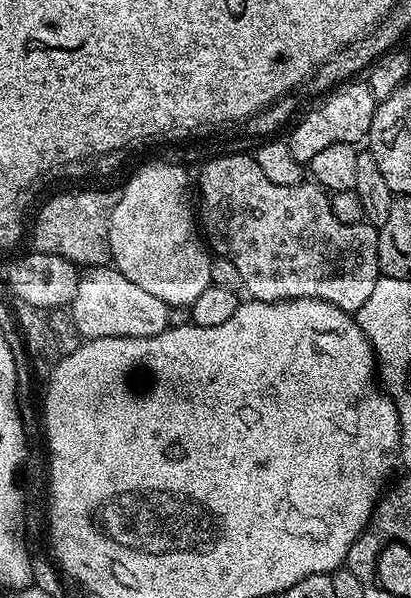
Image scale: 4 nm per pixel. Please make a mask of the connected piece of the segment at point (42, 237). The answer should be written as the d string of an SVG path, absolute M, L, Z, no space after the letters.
M100 189L92 194L55 199L55 202L39 216L35 239L39 247L42 247L42 252L60 255L83 269L108 266L112 262L109 225L116 198L114 190L111 192Z

